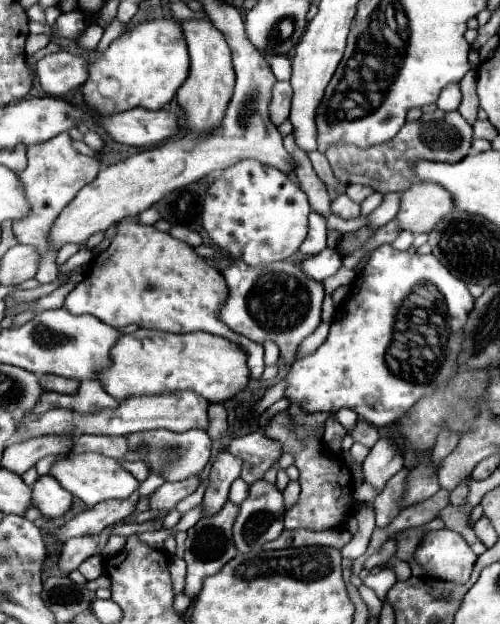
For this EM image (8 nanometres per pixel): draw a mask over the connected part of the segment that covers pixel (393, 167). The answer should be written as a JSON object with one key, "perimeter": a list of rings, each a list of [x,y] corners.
{"perimeter":[[[435,109],[433,113],[423,113],[419,121],[407,121],[391,141],[367,149],[355,145],[331,145],[325,151],[325,157],[329,159],[329,165],[339,181],[369,185],[379,193],[389,193],[389,191],[403,191],[419,181],[411,171],[411,165],[417,159],[459,161],[469,153],[471,141],[473,141],[473,129],[461,117],[459,111]]]}

